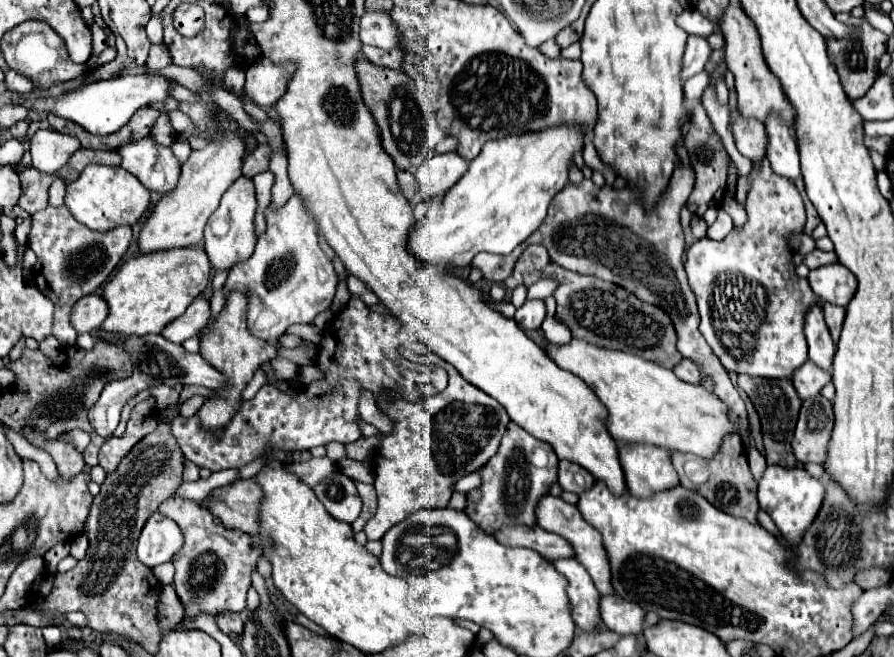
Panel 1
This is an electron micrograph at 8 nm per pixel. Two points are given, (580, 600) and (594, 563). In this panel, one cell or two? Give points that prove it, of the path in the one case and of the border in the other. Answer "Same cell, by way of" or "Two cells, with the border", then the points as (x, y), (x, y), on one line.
Two cells, with the border (575, 558), (585, 567), (602, 596)

